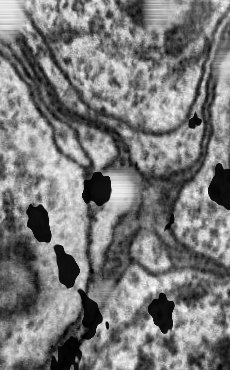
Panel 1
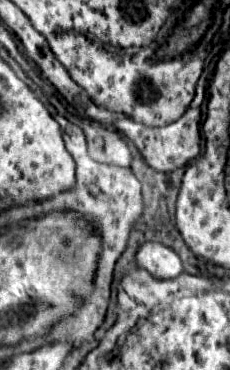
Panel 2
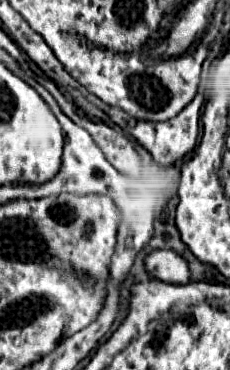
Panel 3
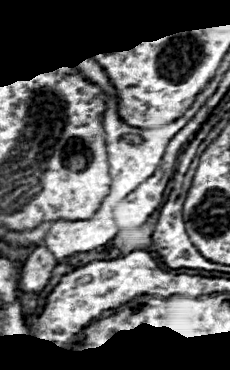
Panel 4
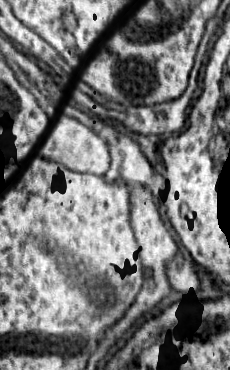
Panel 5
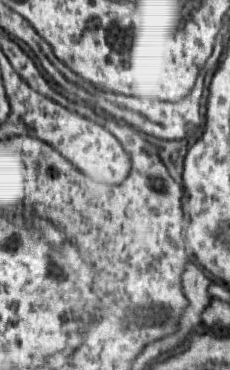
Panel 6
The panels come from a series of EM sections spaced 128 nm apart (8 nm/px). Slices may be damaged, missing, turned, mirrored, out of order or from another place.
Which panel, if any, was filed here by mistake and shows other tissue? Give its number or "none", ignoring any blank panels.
none

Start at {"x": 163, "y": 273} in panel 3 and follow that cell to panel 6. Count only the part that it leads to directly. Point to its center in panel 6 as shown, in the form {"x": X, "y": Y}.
{"x": 218, "y": 315}

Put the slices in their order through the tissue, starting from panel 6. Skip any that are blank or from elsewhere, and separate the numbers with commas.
6, 5, 4, 3, 2, 1

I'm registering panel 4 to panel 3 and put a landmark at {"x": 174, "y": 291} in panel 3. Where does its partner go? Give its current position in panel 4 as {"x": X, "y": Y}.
{"x": 17, "y": 269}

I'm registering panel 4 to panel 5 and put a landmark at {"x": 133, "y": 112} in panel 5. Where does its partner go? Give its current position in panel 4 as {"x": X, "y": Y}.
{"x": 179, "y": 216}

